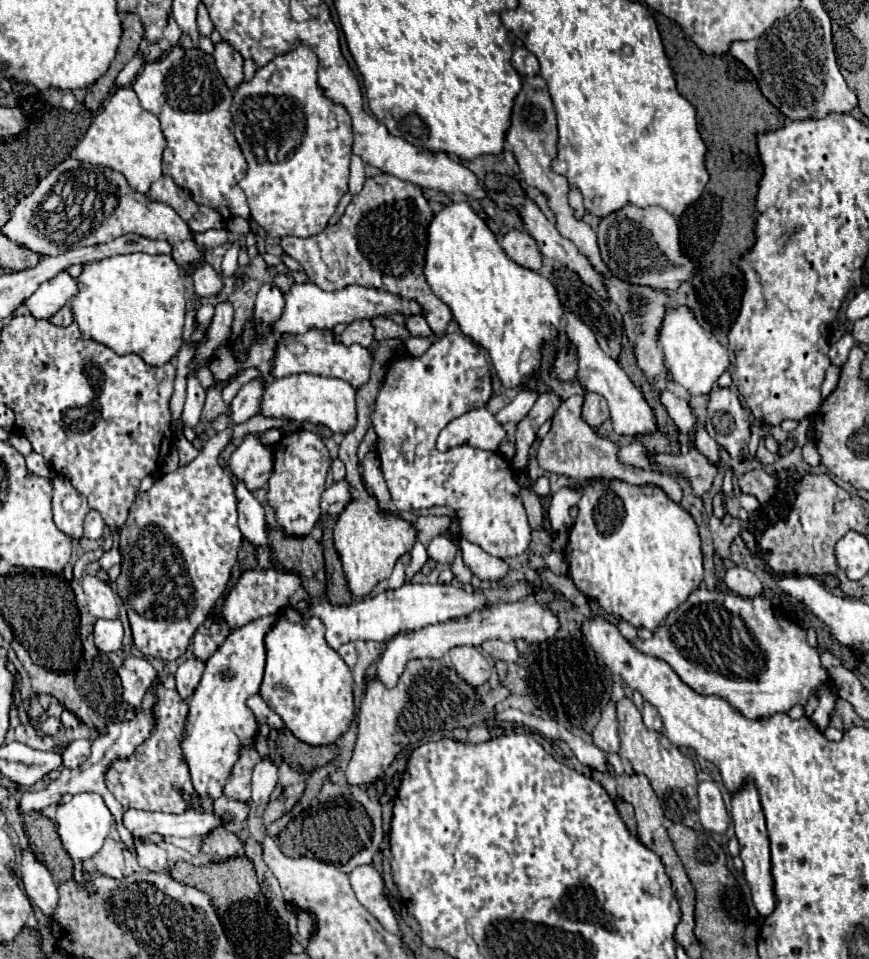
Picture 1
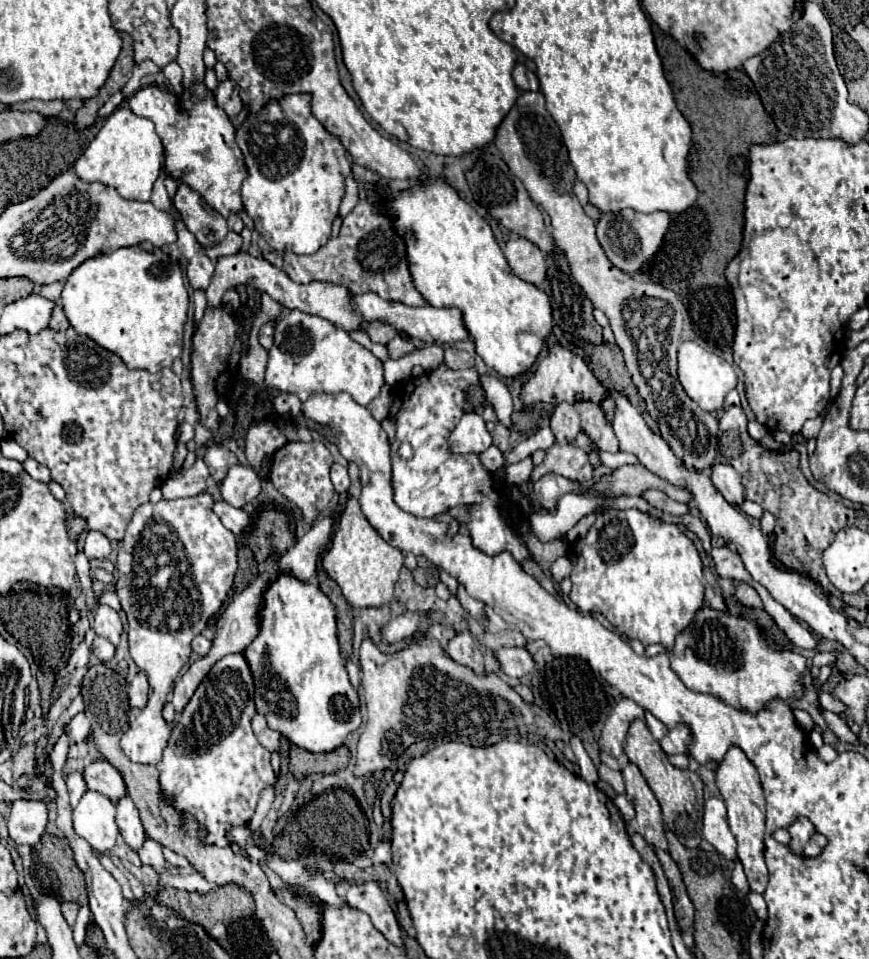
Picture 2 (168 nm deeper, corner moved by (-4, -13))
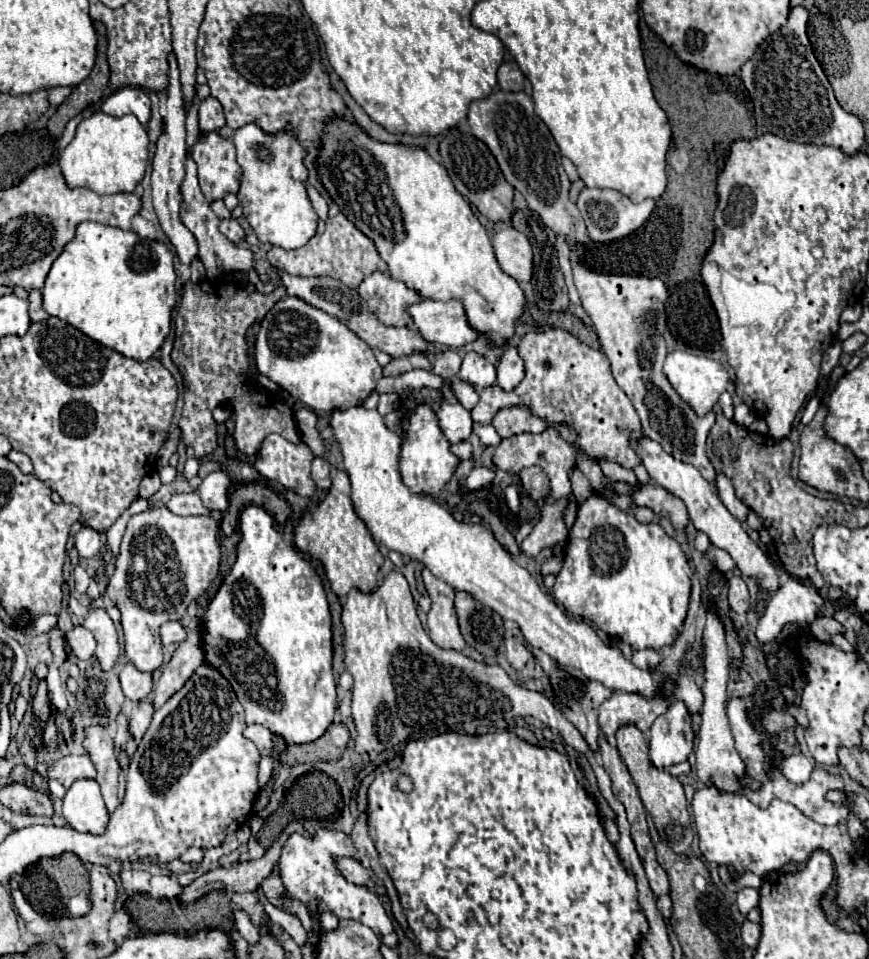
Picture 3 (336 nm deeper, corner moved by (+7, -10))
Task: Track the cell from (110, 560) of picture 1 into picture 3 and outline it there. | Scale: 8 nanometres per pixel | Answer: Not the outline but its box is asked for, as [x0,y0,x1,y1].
[74,566,90,592]

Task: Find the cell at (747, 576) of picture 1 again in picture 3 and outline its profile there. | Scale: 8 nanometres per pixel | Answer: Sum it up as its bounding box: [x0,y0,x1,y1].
[728,576,750,614]

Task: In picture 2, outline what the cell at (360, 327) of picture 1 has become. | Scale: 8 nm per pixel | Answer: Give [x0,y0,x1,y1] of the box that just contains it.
[367,321,397,345]

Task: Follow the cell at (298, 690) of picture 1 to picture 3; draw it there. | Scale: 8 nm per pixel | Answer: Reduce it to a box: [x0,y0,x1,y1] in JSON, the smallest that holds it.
[202,506,338,744]

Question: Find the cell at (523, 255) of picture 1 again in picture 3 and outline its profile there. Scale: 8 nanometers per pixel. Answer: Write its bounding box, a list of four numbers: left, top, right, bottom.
[492,228,532,282]

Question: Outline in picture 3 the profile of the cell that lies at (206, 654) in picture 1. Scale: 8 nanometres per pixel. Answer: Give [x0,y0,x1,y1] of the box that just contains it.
[160,622,186,644]

